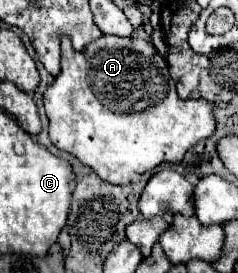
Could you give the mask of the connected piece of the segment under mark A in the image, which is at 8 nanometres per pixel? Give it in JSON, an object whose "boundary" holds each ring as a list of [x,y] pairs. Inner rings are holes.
{"boundary":[[[102,36],[100,40],[94,40],[92,44],[88,44],[88,48],[84,48],[82,52],[76,52],[70,44],[70,40],[66,38],[62,42],[62,58],[60,58],[60,64],[62,64],[62,72],[54,78],[54,82],[46,88],[44,92],[44,108],[46,108],[46,114],[48,114],[48,120],[50,120],[50,138],[54,142],[56,148],[64,150],[64,152],[70,152],[74,154],[82,164],[88,164],[92,170],[96,170],[96,174],[102,178],[102,180],[108,180],[110,184],[116,184],[116,186],[128,186],[132,182],[136,182],[146,170],[152,170],[154,166],[162,164],[162,162],[172,162],[172,164],[178,164],[182,162],[184,154],[196,146],[200,140],[206,140],[212,136],[212,132],[216,130],[216,118],[214,118],[214,112],[212,112],[212,104],[204,98],[196,98],[196,100],[182,100],[178,98],[176,94],[176,84],[168,72],[168,64],[166,60],[156,52],[154,44],[150,40],[142,40],[142,38],[118,38],[118,36]]]}

